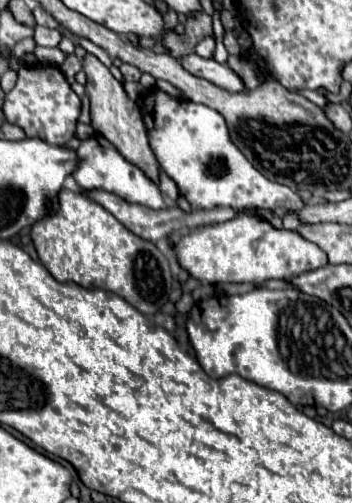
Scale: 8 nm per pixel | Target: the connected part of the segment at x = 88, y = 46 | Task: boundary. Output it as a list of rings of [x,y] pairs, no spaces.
[[[80,38],[79,39],[79,44],[89,53],[93,54],[96,56],[105,66],[110,68],[113,63],[109,55],[100,47],[97,45],[93,44],[91,41],[85,39],[85,38]]]

